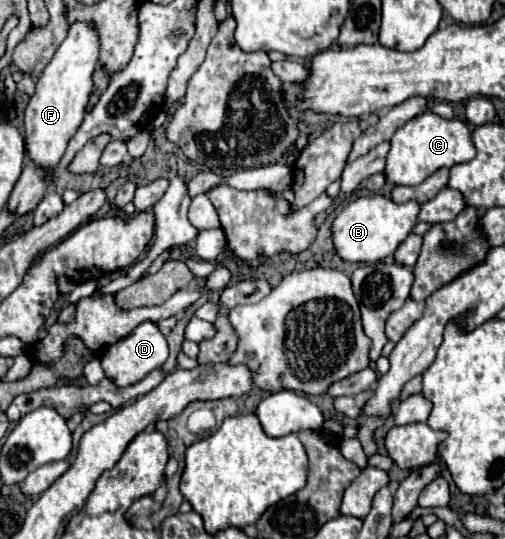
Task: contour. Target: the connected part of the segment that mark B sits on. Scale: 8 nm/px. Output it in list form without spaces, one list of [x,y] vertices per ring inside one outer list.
[[[382,194],[362,196],[350,202],[332,222],[332,236],[338,256],[348,262],[366,262],[366,264],[374,264],[386,256],[392,256],[416,226],[418,212],[420,212],[418,202],[412,200],[398,204]]]

